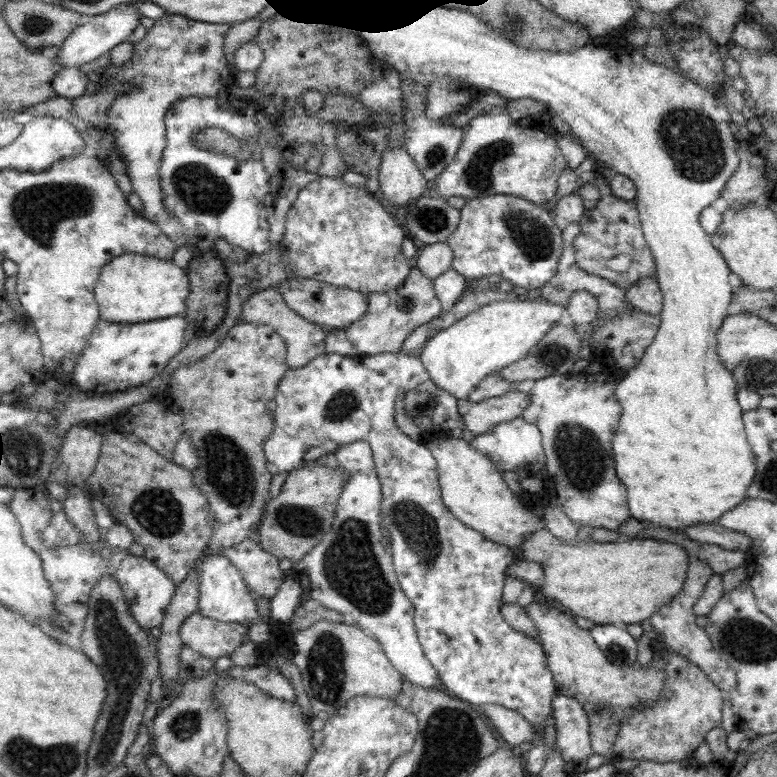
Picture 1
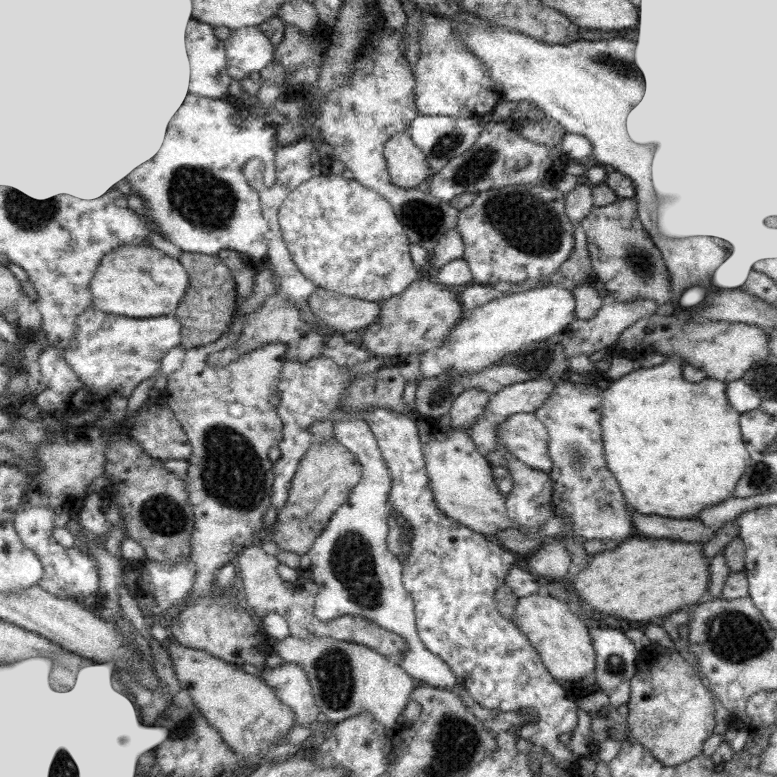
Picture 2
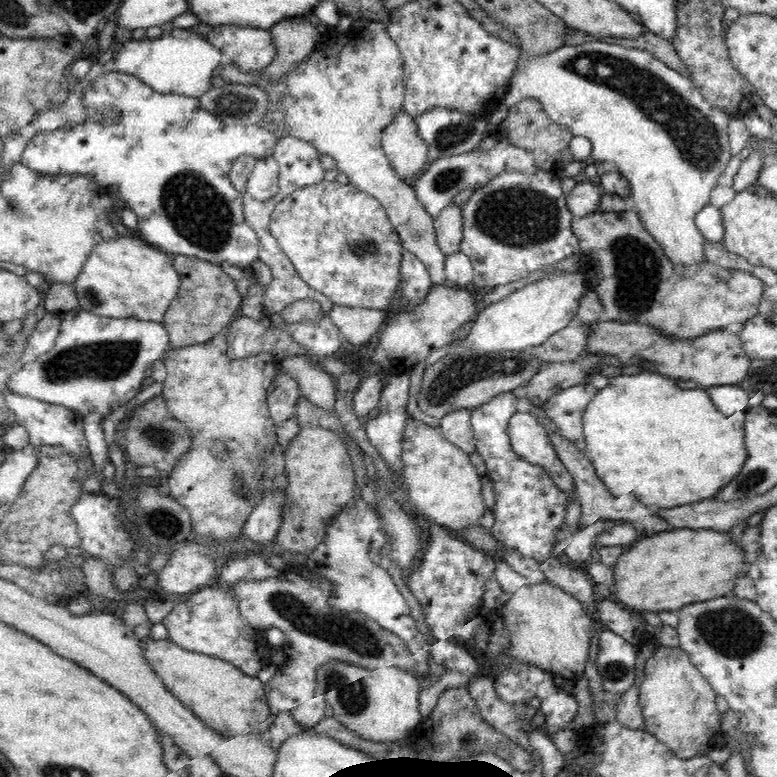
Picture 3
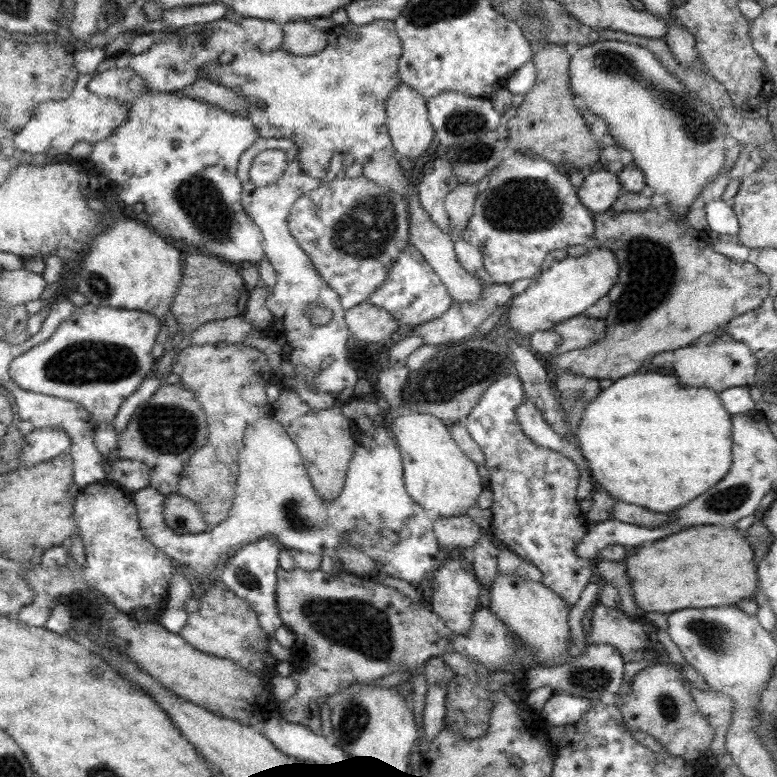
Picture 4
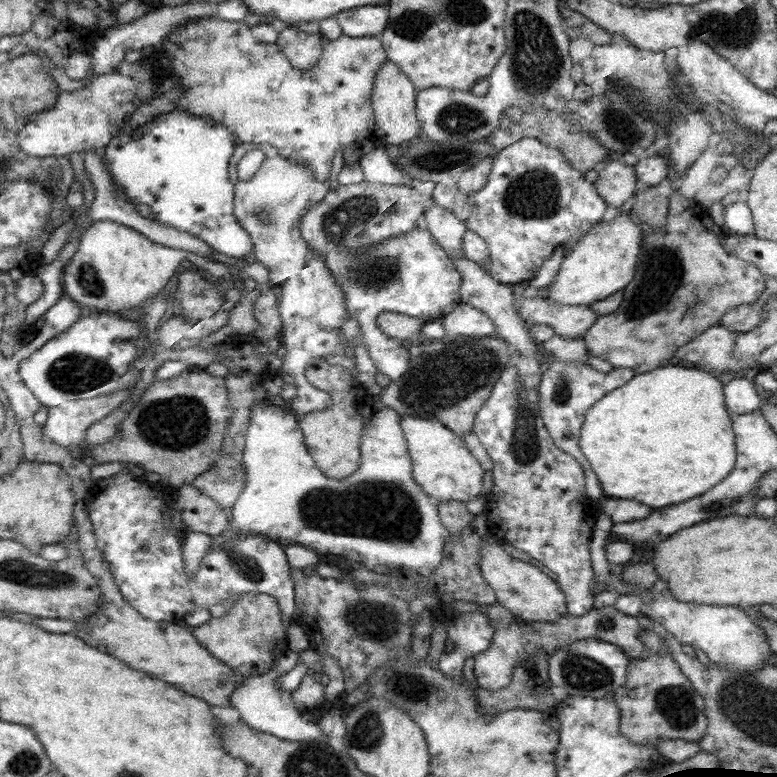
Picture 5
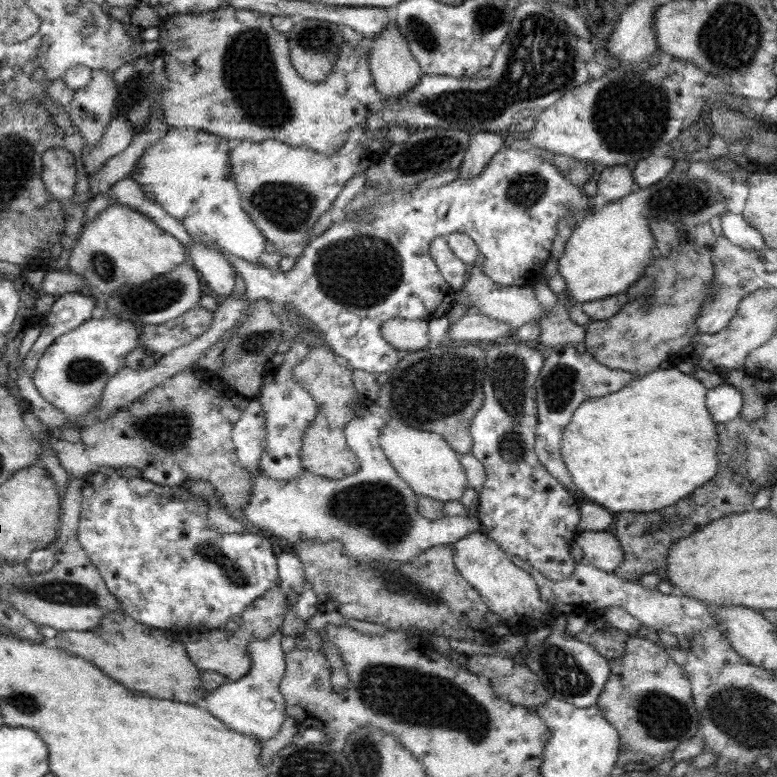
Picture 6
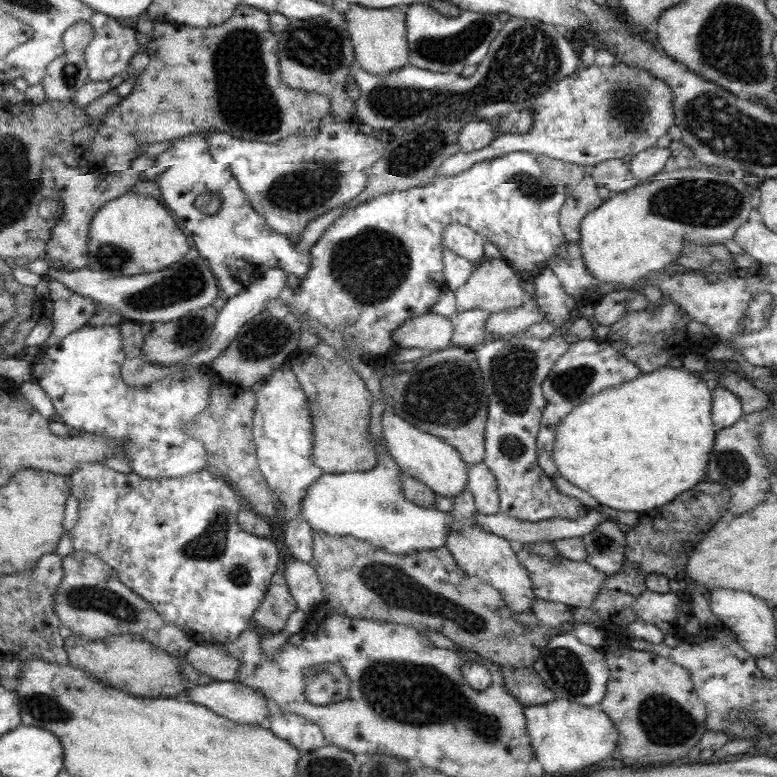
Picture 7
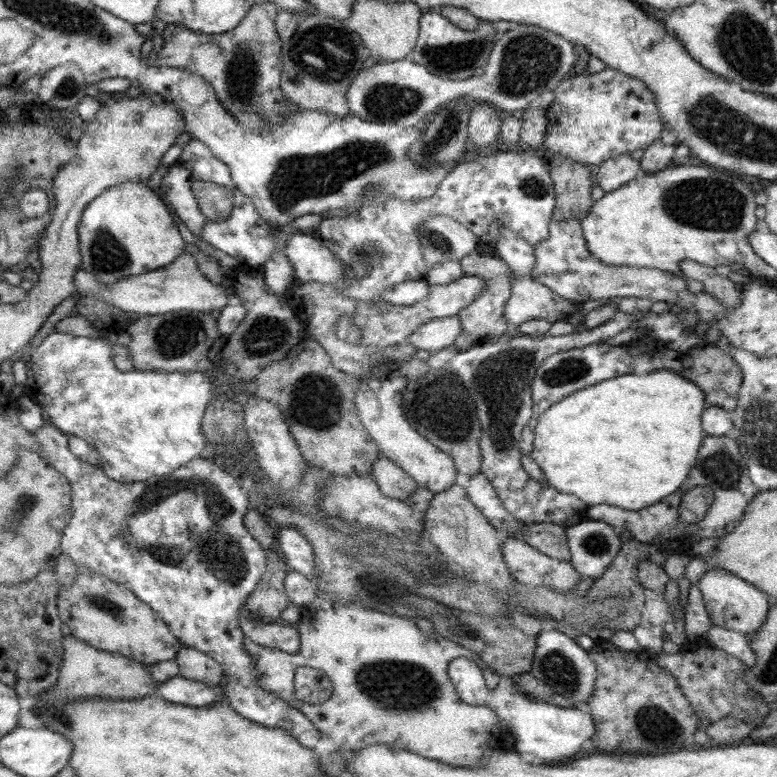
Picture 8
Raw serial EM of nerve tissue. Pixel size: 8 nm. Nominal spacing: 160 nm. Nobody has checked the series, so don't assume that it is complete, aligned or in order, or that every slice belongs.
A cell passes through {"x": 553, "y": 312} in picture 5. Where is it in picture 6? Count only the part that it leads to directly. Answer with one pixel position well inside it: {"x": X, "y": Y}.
{"x": 515, "y": 307}

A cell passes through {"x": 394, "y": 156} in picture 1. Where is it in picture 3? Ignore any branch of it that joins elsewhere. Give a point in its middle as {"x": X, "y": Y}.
{"x": 400, "y": 142}

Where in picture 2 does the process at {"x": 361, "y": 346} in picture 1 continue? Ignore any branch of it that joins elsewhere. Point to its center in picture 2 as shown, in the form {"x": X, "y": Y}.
{"x": 420, "y": 318}

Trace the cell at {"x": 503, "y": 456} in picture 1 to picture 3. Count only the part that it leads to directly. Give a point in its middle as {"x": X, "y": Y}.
{"x": 527, "y": 437}

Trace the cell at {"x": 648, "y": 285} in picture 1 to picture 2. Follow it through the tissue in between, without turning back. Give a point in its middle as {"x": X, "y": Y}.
{"x": 585, "y": 337}

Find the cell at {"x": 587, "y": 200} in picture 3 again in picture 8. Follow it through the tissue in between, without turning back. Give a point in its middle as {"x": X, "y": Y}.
{"x": 613, "y": 174}

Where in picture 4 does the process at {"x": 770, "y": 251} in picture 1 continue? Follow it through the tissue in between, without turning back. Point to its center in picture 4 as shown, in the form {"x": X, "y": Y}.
{"x": 768, "y": 216}

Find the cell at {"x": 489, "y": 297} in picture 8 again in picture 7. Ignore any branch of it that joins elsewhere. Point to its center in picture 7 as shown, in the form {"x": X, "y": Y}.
{"x": 470, "y": 333}

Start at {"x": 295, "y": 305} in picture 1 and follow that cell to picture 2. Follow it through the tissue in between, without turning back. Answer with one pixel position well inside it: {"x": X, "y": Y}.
{"x": 335, "y": 312}

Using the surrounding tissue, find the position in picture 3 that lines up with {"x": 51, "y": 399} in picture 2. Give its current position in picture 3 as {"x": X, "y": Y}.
{"x": 44, "y": 403}

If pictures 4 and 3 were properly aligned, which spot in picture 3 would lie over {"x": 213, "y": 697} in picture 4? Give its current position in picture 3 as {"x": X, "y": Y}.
{"x": 206, "y": 701}

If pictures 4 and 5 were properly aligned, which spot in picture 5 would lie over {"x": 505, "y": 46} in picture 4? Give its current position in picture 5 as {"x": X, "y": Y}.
{"x": 496, "y": 51}

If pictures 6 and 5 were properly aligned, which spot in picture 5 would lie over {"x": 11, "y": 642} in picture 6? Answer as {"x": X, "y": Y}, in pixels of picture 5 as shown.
{"x": 20, "y": 637}

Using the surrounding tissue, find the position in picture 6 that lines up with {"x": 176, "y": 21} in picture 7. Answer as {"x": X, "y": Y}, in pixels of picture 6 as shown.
{"x": 183, "y": 21}

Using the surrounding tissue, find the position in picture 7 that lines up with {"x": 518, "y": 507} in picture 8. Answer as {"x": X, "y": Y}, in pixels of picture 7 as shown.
{"x": 525, "y": 507}

